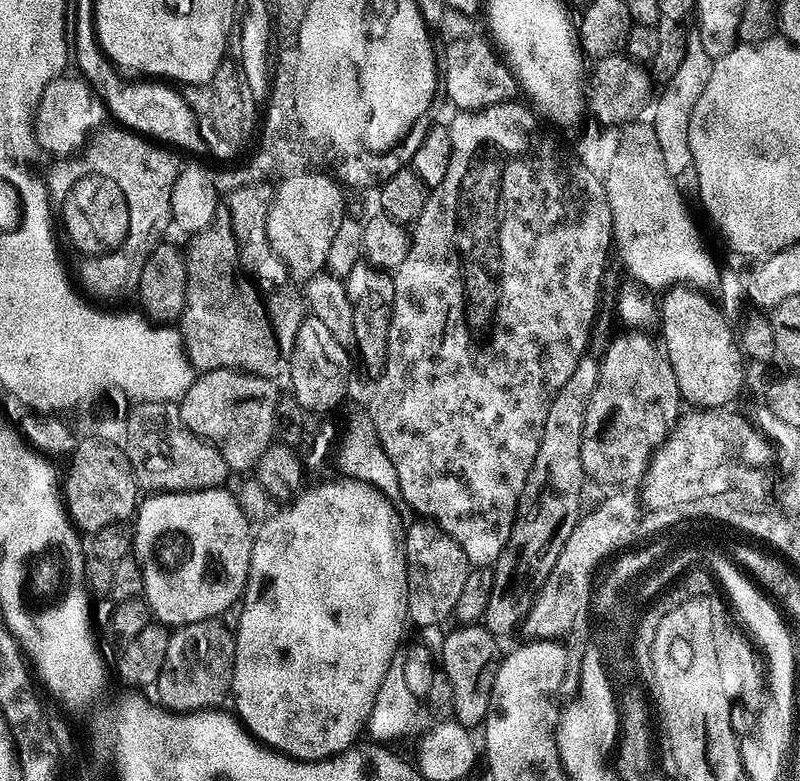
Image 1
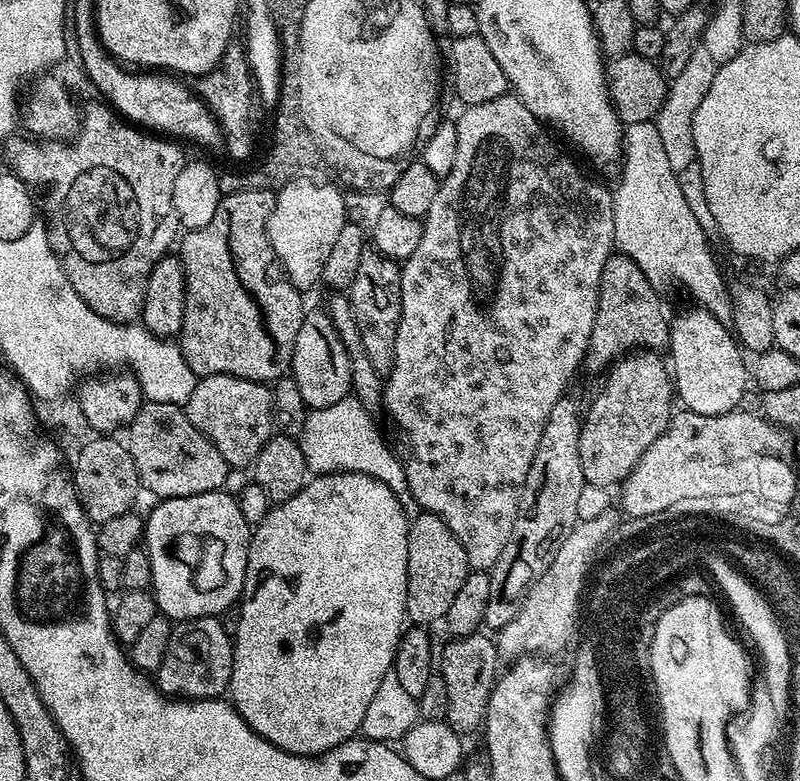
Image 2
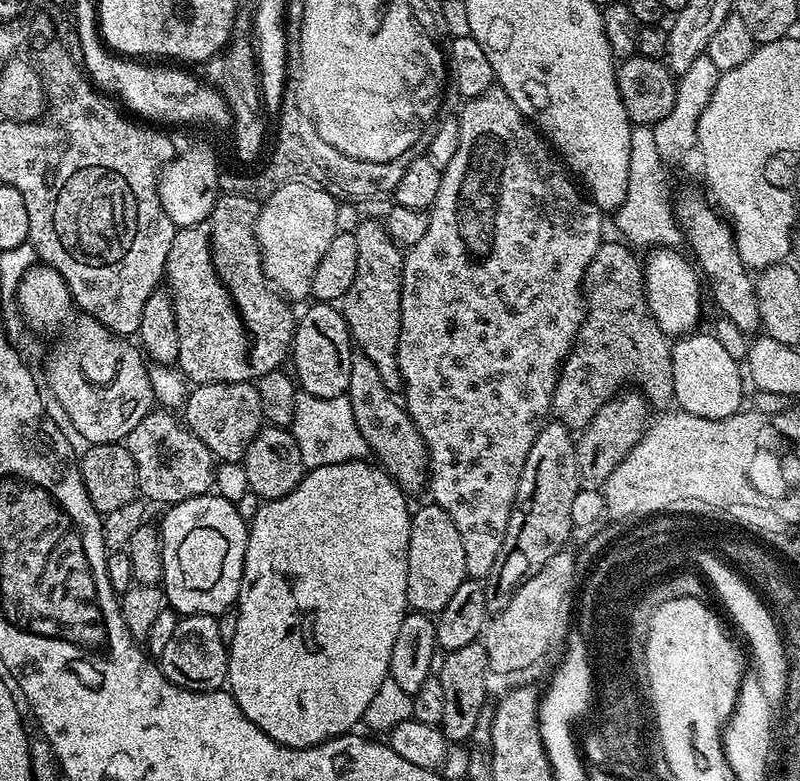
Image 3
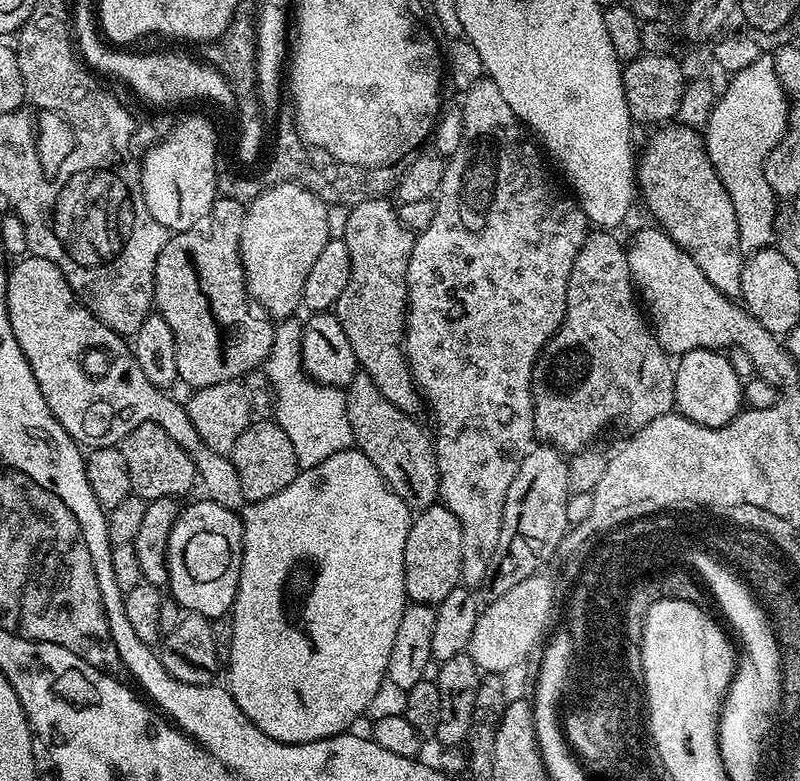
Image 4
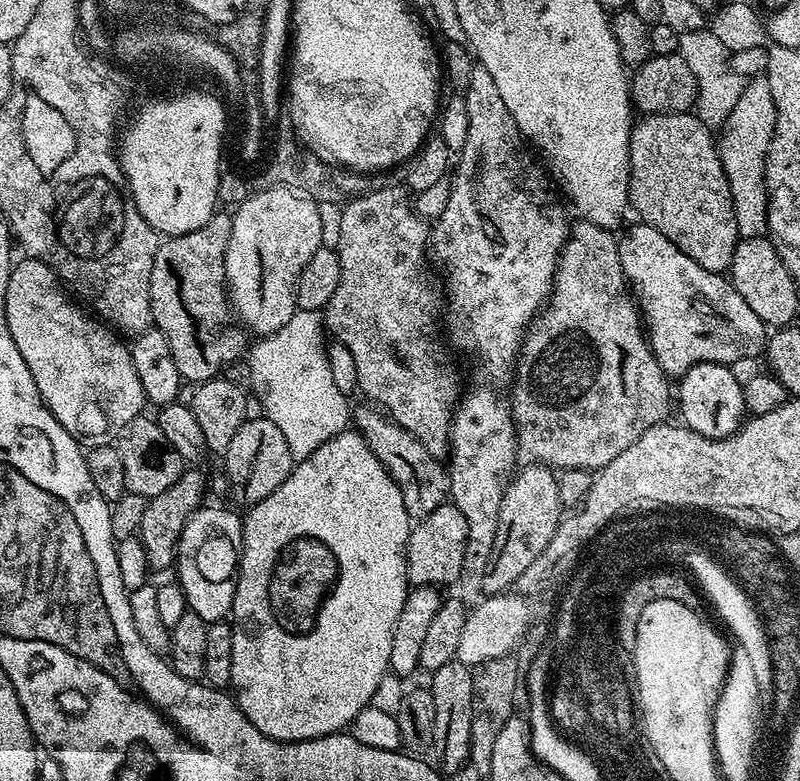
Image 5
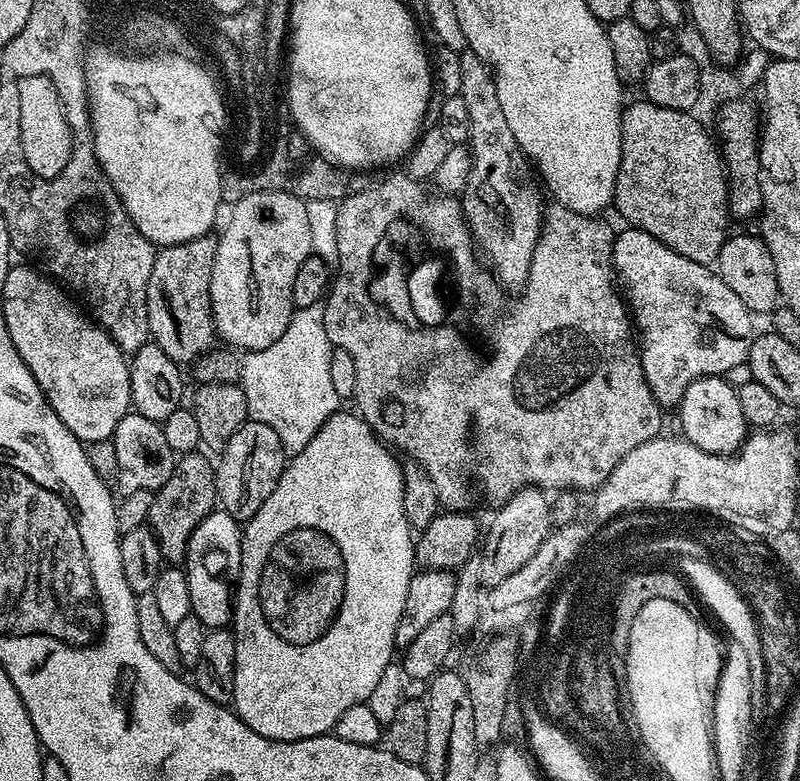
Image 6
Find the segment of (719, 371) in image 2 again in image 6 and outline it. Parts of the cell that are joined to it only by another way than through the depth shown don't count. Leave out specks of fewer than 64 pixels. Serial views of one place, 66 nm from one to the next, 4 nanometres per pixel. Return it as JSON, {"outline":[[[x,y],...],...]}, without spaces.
{"outline":[[[703,376],[690,382],[690,386],[686,386],[683,398],[680,399],[678,411],[680,411],[680,428],[684,431],[681,432],[683,439],[689,440],[694,446],[710,454],[719,456],[735,454],[750,432],[750,426],[742,414],[742,406],[738,403],[736,389],[730,386],[730,382],[724,376]]]}

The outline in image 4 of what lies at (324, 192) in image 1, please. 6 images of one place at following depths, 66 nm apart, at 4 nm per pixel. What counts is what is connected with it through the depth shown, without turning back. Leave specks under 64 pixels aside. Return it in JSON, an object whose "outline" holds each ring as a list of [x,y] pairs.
{"outline":[[[298,184],[275,185],[258,194],[245,207],[240,239],[240,261],[244,267],[244,280],[248,283],[249,296],[269,317],[283,322],[295,317],[296,311],[301,311],[302,286],[306,286],[306,274],[310,274],[310,266],[314,266],[318,253],[330,238],[326,226],[327,213],[328,205]]]}

